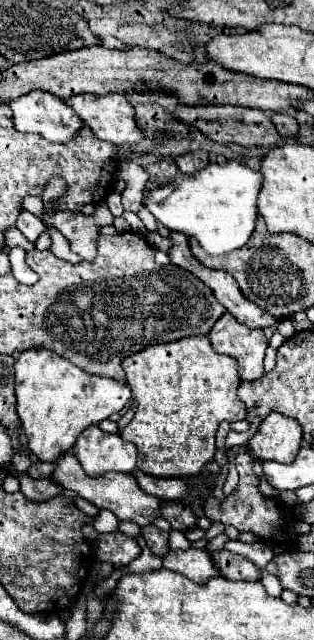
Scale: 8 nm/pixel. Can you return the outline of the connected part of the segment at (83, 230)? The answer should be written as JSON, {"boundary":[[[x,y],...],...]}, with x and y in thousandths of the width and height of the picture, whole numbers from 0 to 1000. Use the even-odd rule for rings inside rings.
{"boundary":[[[312,319],[299,334],[274,338],[261,331],[210,331],[210,328],[185,328],[185,331],[140,331],[134,347],[159,356],[191,359],[229,391],[242,397],[261,400],[261,406],[299,406],[306,403],[306,375],[312,375],[312,356],[331,350],[357,347],[350,328],[338,319]]]}

